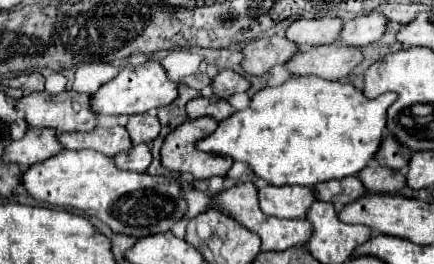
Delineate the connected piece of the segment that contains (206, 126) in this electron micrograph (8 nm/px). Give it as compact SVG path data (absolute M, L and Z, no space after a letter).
M200 117L200 119L188 119L184 121L180 127L176 127L174 131L170 131L164 139L164 145L160 149L160 161L162 161L162 167L168 169L168 171L176 171L176 173L190 173L194 179L210 179L214 175L226 175L230 165L232 165L232 159L228 157L220 157L220 155L208 155L208 153L200 153L194 143L198 139L204 139L208 137L214 129L218 127L218 121L214 121L212 117Z

